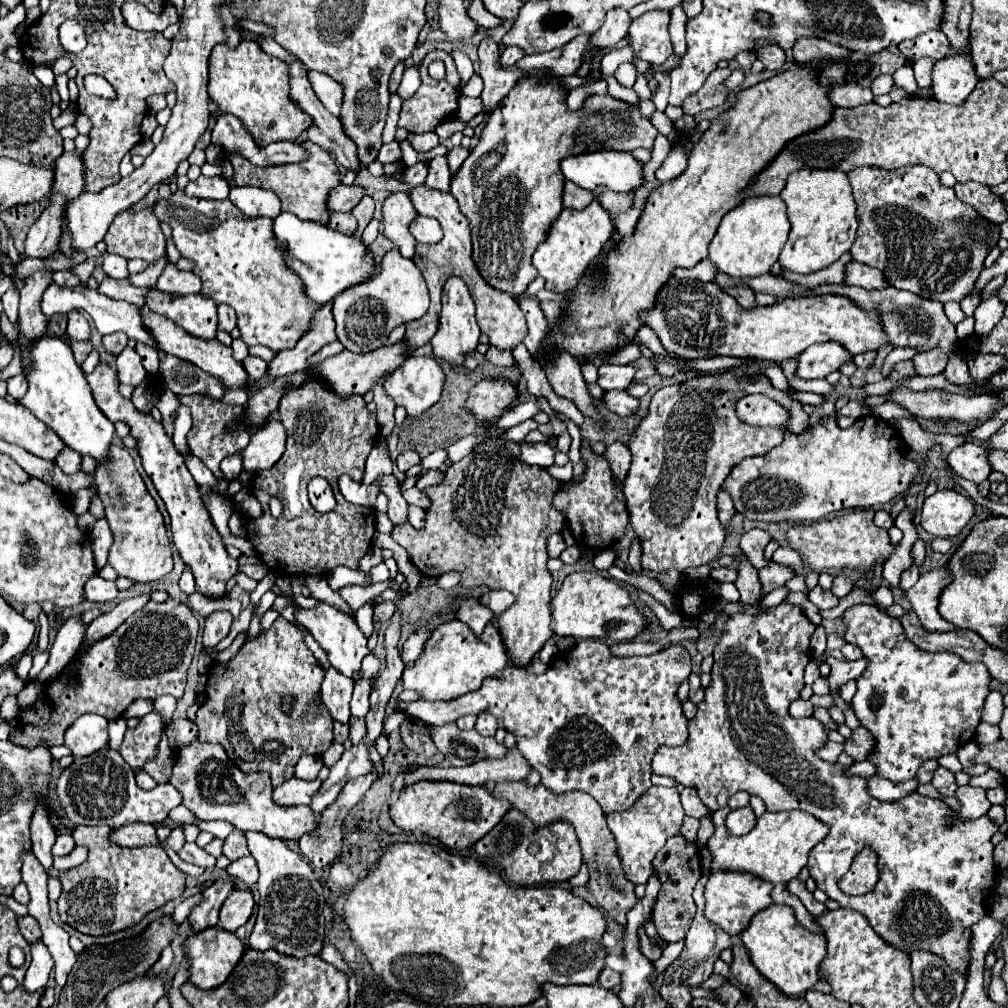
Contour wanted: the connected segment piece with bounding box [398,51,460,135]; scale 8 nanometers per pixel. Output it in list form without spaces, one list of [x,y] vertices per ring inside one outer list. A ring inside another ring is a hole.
[[[432,51],[432,53],[428,53],[422,59],[422,63],[420,63],[420,75],[422,75],[422,85],[420,85],[420,89],[410,99],[404,101],[402,111],[400,111],[400,121],[398,121],[398,127],[406,129],[408,133],[418,133],[418,135],[434,131],[442,121],[454,119],[456,111],[458,111],[458,97],[460,97],[460,93],[458,93],[460,75],[458,75],[458,71],[454,67],[454,61],[452,61],[452,57],[448,53],[444,53],[444,51]],[[434,59],[440,59],[446,65],[446,79],[444,81],[436,81],[436,79],[432,79],[428,75],[428,65]]]

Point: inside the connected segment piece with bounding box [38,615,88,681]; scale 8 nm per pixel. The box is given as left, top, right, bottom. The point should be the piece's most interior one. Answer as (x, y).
(68, 640)

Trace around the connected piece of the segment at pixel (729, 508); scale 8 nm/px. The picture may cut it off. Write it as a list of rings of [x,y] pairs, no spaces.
[[[720,487],[720,491],[718,491],[718,517],[720,517],[722,525],[726,525],[734,513],[736,513],[736,509],[734,509],[734,503],[730,499],[730,493]]]

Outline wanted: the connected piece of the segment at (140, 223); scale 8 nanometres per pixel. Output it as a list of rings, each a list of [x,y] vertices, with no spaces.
[[[152,207],[136,213],[128,209],[116,215],[104,243],[108,253],[116,253],[126,259],[140,257],[148,263],[154,263],[166,253],[166,237]]]

